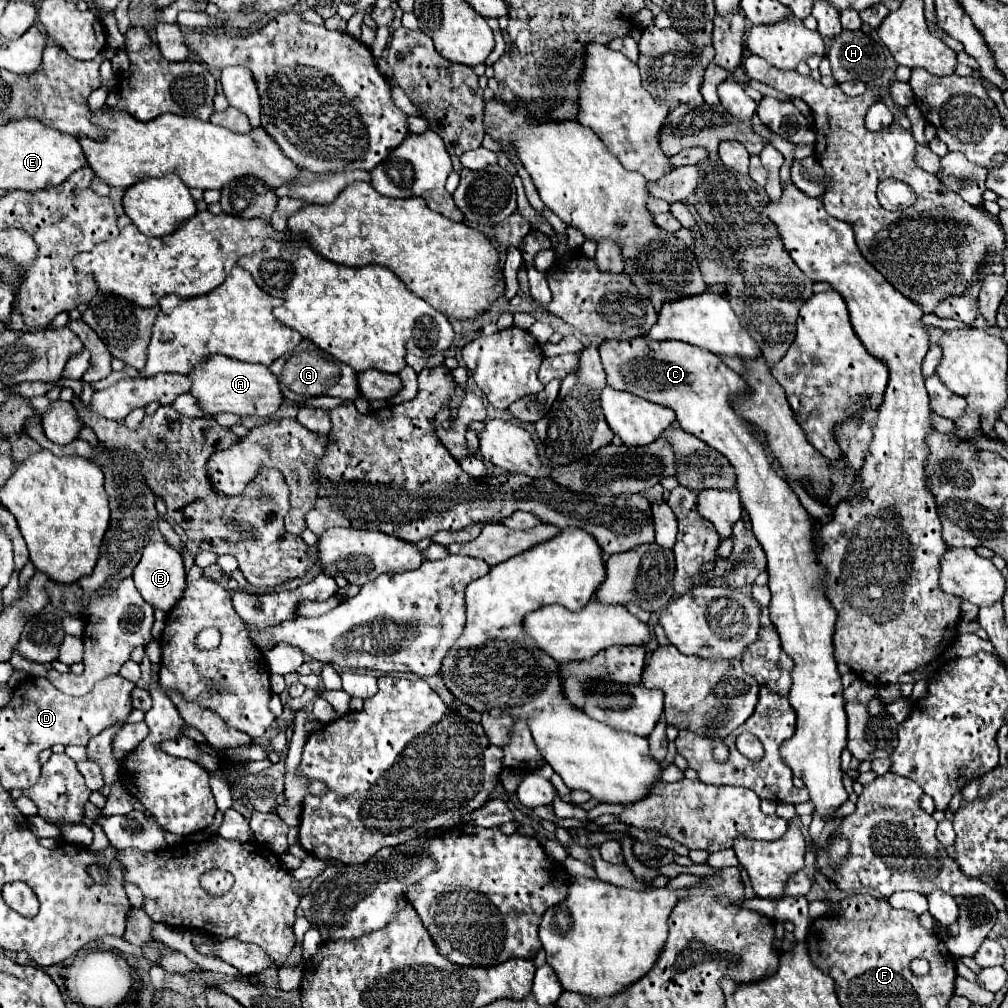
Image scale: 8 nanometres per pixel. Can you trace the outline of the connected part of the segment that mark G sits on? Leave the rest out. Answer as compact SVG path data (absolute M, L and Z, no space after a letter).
M303 341L299 347L295 347L291 353L285 353L277 361L271 363L271 371L279 379L279 387L285 399L291 401L303 401L307 397L319 397L319 395L329 395L329 397L339 397L339 399L359 399L359 385L357 385L357 371L353 371L349 365L341 363L339 359L327 355L321 349L307 347L309 341Z

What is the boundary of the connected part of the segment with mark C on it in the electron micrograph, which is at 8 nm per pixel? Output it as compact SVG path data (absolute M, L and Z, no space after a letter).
M645 337L629 341L609 339L599 347L599 355L611 387L673 409L683 431L725 455L735 469L741 503L751 517L753 535L767 557L771 621L779 631L783 649L795 661L789 701L797 711L797 727L793 737L783 743L781 755L793 775L803 779L809 801L825 823L829 865L837 867L849 855L849 843L837 831L839 819L831 817L827 811L837 809L849 797L843 787L841 771L841 751L847 745L847 717L843 709L841 675L833 659L831 643L837 613L825 599L821 587L823 571L817 563L809 515L789 483L775 473L757 427L735 413L733 399L747 391L747 383L717 355L683 341L651 341Z

